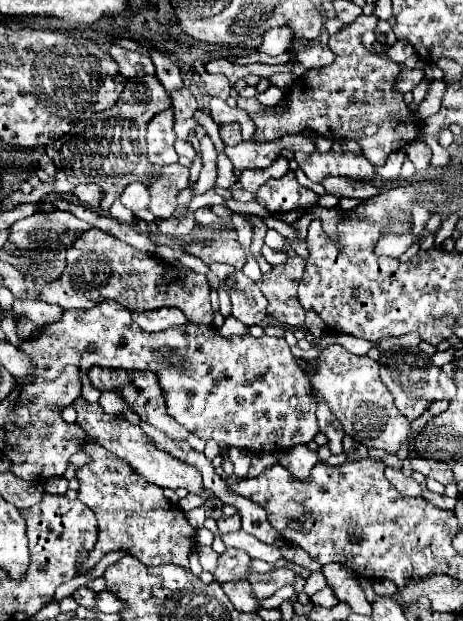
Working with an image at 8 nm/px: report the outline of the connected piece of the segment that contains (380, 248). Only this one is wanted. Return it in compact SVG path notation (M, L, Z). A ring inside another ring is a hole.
M410 230L404 232L402 236L396 236L396 234L384 234L384 236L378 240L374 252L376 252L378 256L398 258L398 256L404 254L414 242L416 242L416 240L414 240L414 236L412 236Z

